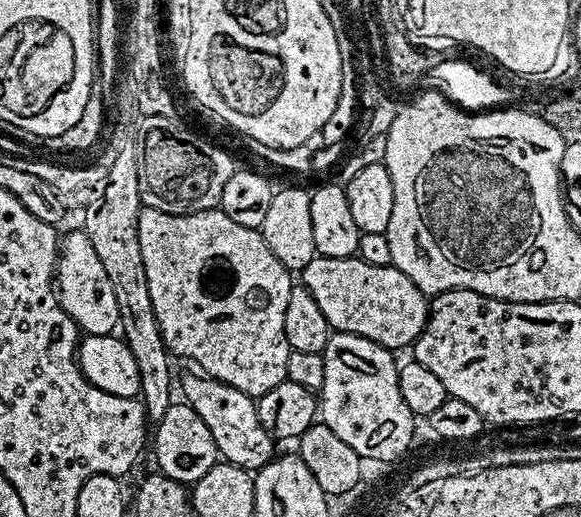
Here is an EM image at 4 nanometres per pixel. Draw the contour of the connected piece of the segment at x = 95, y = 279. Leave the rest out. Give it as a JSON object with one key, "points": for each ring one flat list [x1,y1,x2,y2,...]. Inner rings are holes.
{"points":[[85,230,69,231,66,235,64,232,59,243,55,287,59,292,61,308,85,335,111,335,118,330,119,305,115,301,115,289,111,289,111,281]]}

